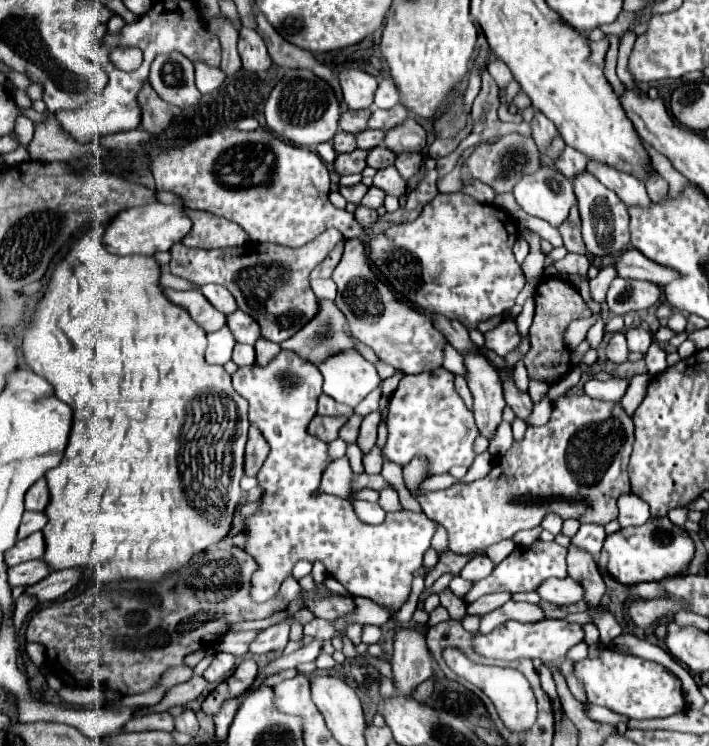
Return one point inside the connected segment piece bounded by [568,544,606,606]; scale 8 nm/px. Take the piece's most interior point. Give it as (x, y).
(581, 566)

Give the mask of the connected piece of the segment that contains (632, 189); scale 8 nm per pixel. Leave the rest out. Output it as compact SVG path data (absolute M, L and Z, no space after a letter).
M588 160L588 172L592 172L606 188L614 190L618 194L618 198L626 204L626 206L644 206L650 204L650 198L646 194L646 188L640 180L636 180L630 174L618 172L612 166Z

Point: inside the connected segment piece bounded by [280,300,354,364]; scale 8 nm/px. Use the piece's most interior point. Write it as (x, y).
(325, 335)

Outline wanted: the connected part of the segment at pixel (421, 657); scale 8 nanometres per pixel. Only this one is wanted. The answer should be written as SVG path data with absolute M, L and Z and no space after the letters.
M398 630L394 638L392 682L398 694L410 696L414 688L432 676L434 658L428 652L426 640L416 630Z

